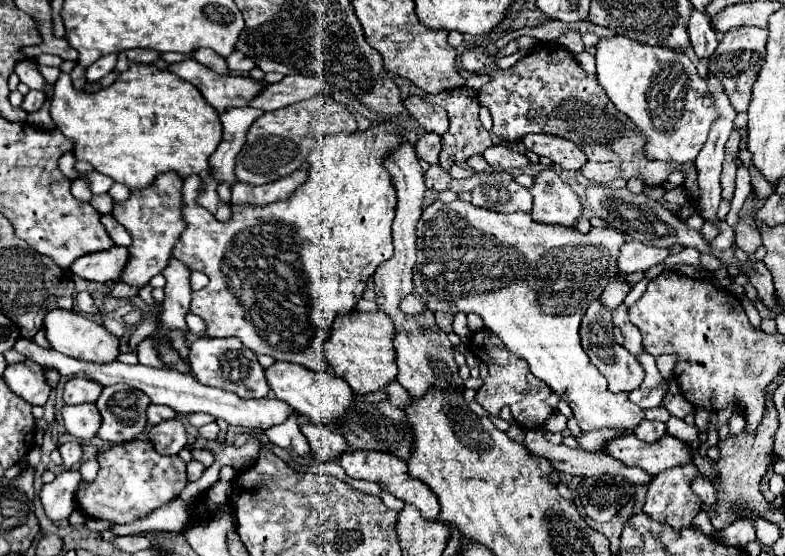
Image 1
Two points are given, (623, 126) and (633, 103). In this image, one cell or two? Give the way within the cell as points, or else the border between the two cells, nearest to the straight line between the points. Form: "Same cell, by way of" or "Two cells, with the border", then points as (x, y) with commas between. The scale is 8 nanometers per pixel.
Two cells, with the border (607, 95), (620, 112), (626, 113), (626, 116), (629, 116), (634, 121), (634, 124), (642, 129), (643, 135), (646, 137), (646, 143)

